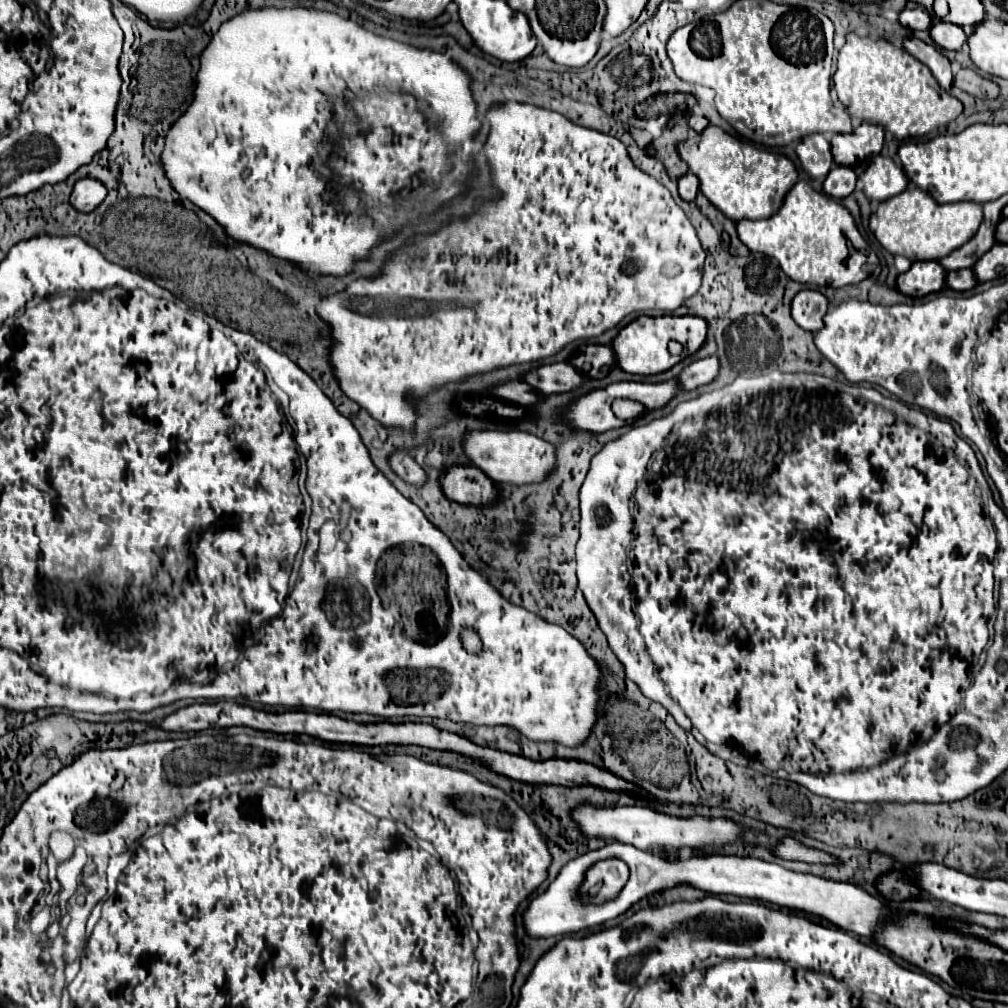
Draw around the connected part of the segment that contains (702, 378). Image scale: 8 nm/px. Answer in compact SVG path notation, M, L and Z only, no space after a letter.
M716 356L696 360L678 374L678 386L680 386L680 390L694 390L694 388L704 386L710 380L714 380L716 374L718 374L718 358Z

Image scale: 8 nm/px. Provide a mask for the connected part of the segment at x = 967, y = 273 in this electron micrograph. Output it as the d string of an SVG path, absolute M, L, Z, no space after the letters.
M956 270L946 274L946 286L952 290L970 290L976 284L972 270Z

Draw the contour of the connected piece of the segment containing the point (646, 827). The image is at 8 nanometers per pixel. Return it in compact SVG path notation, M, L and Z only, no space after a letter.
M580 804L580 808L574 812L574 820L582 828L586 836L592 838L614 838L624 844L632 844L640 850L650 850L656 846L664 846L668 850L680 850L680 848L700 848L706 844L724 844L738 838L738 826L730 820L716 818L706 820L702 816L694 818L676 818L668 814L660 814L646 806L626 806L626 808L592 808L588 804Z

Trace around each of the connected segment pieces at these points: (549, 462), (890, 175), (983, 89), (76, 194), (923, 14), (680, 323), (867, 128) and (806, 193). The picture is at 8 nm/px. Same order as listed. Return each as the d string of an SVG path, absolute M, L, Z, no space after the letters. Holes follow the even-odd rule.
M474 430L466 432L462 440L462 450L466 458L482 470L494 482L512 482L512 484L530 484L544 480L544 474L550 474L554 468L554 446L534 434L510 430Z
M874 156L866 170L860 174L860 180L864 182L864 194L870 200L886 200L906 190L908 178L900 166L892 162L892 158L886 156Z
M966 68L966 74L960 74L960 70L954 74L954 86L978 98L998 98L1000 96L998 84L994 84L988 78L982 78L976 70L970 70L970 68Z
M78 180L74 186L74 192L70 196L70 204L80 210L80 212L92 212L96 206L102 204L102 200L106 198L106 188L102 186L102 182L98 180Z
M922 8L902 10L900 12L900 22L902 22L902 26L906 26L910 30L928 30L932 26L932 16Z
M642 316L618 332L618 336L612 342L612 350L614 350L620 370L624 370L628 374L652 376L652 374L670 370L674 364L678 364L686 356L694 354L704 344L704 338L706 338L706 322L698 316L660 316L660 318ZM670 340L676 340L684 346L680 356L668 354Z
M862 122L862 126L850 134L836 134L830 144L836 164L854 166L868 154L878 154L882 150L884 130L878 124Z
M798 182L792 186L792 190L786 194L784 204L776 214L772 214L766 220L740 220L736 224L740 240L754 252L762 252L766 256L774 256L782 270L798 282L814 284L814 286L832 286L842 288L846 284L858 284L864 278L876 278L880 274L880 262L876 256L870 254L864 238L860 236L850 212L838 204L836 200L818 194L812 186L806 182Z

